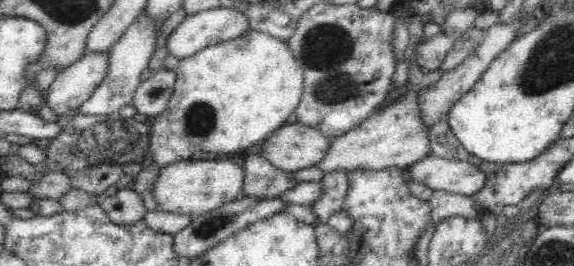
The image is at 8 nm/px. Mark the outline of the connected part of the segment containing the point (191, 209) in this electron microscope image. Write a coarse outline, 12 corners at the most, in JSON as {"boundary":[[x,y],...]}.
{"boundary":[[228,160],[159,167],[157,208],[193,217],[239,199]]}

